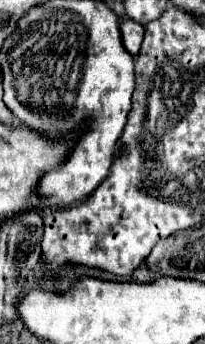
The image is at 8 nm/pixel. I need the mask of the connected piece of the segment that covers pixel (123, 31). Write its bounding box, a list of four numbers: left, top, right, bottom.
[120,19,144,57]

